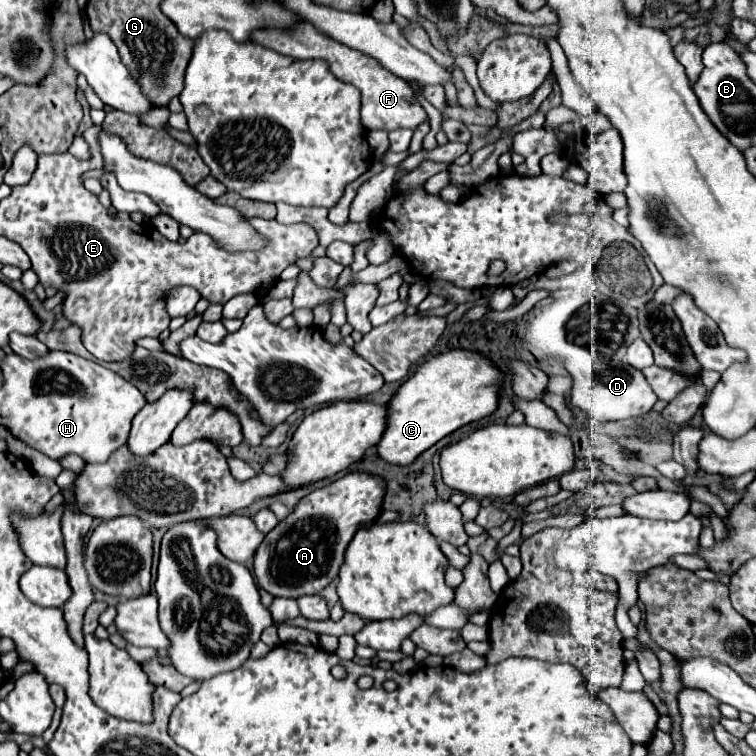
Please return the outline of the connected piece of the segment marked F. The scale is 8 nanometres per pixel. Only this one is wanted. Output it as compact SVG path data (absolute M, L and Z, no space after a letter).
M308 23L302 25L294 25L294 29L286 29L286 33L282 33L282 29L256 29L254 37L250 37L250 41L260 43L268 49L274 49L282 55L294 57L294 59L324 59L330 65L330 71L346 83L352 83L354 87L360 89L362 93L362 123L366 129L386 129L386 131L394 131L402 127L408 129L416 129L422 121L428 119L426 111L422 109L422 105L418 103L414 91L410 89L410 85L400 79L394 77L394 73L382 69L382 65L378 65L372 57L354 51L334 39L330 39L328 35L322 35L318 29L314 29Z

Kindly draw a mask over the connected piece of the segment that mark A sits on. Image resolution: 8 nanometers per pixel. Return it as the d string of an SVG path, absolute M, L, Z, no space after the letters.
M348 473L342 479L302 497L292 513L280 521L254 553L258 585L272 597L316 595L328 587L344 561L344 551L358 529L374 523L382 511L386 485L372 473Z

